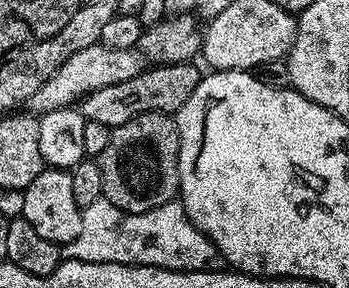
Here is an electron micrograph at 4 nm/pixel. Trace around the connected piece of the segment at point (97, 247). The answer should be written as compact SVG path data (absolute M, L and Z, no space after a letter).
M108 199L93 201L93 205L82 208L81 233L73 237L73 241L62 244L63 259L76 259L86 263L134 263L136 267L160 267L170 271L218 271L224 266L223 254L209 241L201 229L193 225L193 221L185 213L182 202L172 201L152 211L129 215L117 209Z

